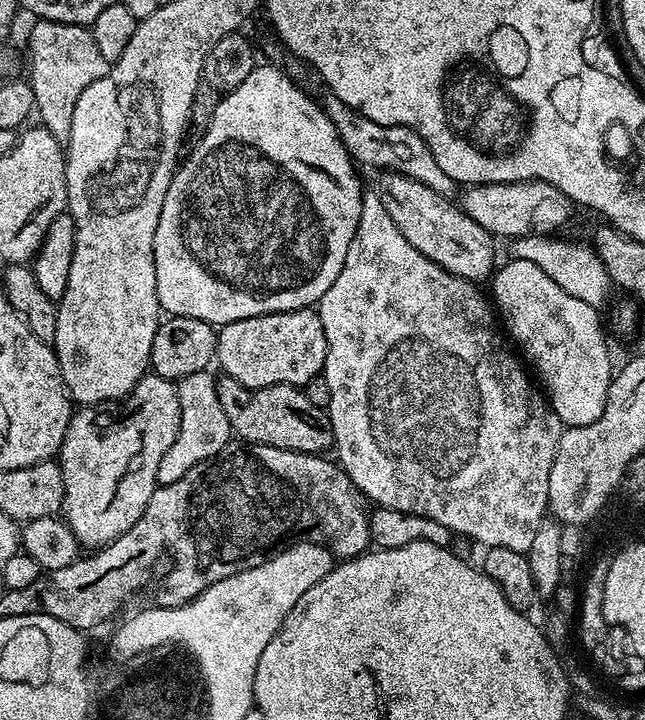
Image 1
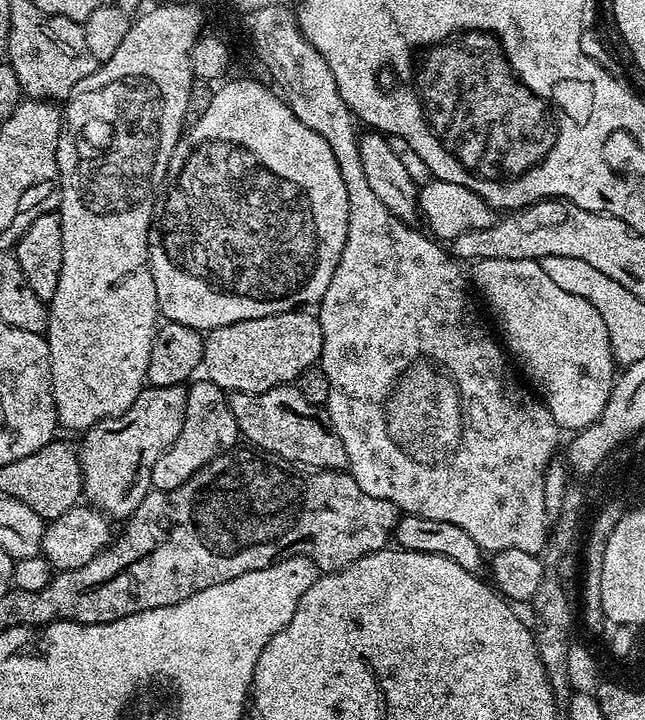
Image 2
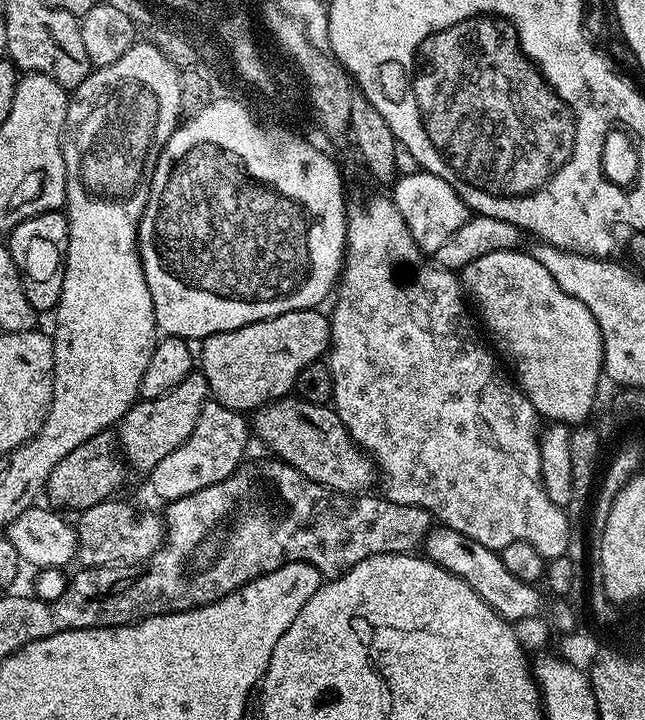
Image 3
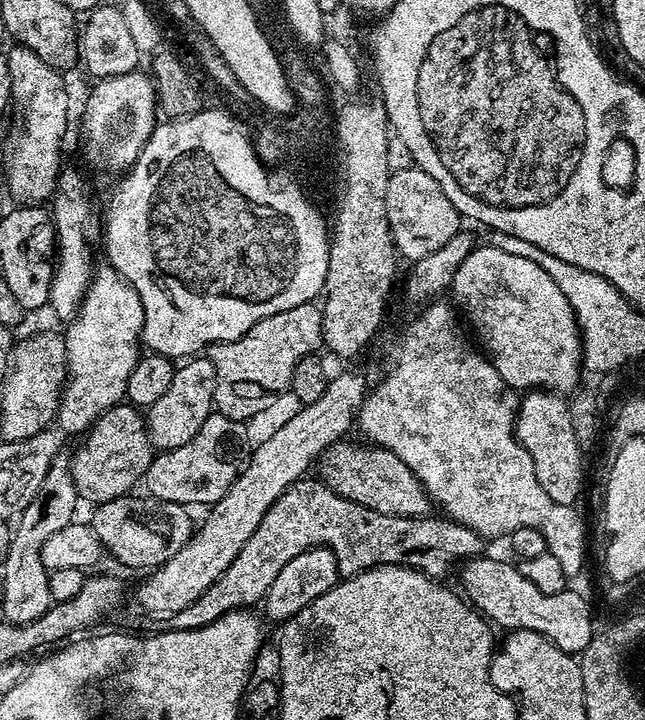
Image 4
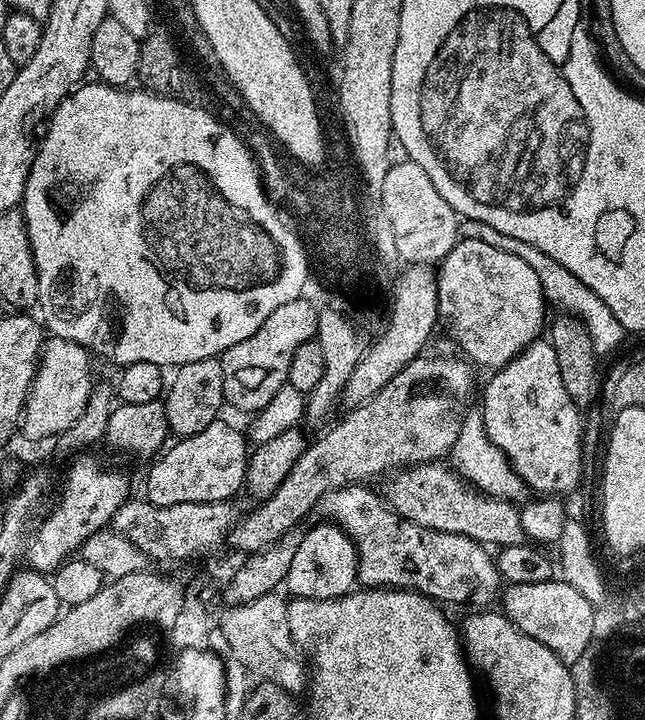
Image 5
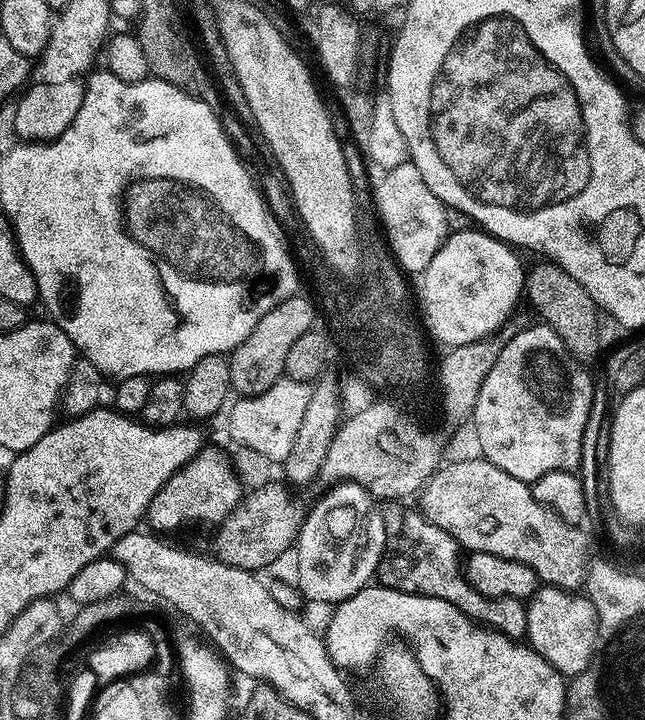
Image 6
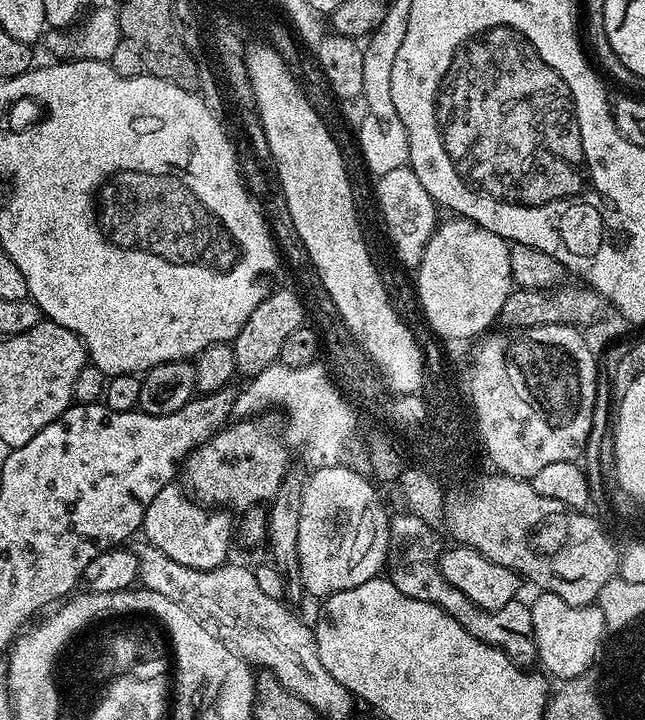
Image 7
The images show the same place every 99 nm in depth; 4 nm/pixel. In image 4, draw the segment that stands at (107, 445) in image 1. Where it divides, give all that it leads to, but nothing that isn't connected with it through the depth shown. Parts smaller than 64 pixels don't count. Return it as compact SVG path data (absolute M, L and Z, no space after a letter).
M204 354L185 359L177 367L174 382L170 382L166 394L162 394L162 398L158 398L158 402L154 402L146 410L148 437L152 440L153 449L169 452L178 446L186 446L186 442L190 442L190 438L198 434L202 422L206 422L206 418L212 415L214 411L212 395L215 389L214 362L210 362Z

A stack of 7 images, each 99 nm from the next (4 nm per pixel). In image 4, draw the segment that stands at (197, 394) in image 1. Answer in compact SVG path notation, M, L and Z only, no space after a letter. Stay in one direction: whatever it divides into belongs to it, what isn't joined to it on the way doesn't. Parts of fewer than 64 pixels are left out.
M213 411L212 415L206 418L206 422L202 422L198 434L194 434L194 438L186 442L186 446L153 455L152 464L146 470L142 481L143 487L148 487L147 495L153 500L185 506L216 504L222 494L230 490L245 463L249 444L248 432L244 428L247 427L241 421L231 420L220 412Z

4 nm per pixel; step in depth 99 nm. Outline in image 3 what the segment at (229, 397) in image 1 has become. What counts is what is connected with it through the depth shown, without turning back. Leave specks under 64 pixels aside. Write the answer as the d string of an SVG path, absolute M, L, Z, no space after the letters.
M289 394L255 409L250 428L255 439L257 436L272 451L269 453L332 492L364 494L372 483L377 483L378 469L372 457L354 442L335 407L306 402Z

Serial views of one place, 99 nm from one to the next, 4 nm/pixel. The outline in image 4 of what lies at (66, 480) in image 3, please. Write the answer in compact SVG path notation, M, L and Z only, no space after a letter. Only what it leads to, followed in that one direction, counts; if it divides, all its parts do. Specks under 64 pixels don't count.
M121 402L110 410L106 410L97 418L95 424L80 442L80 449L71 453L72 477L74 478L77 497L81 501L89 500L89 505L92 506L105 504L119 496L129 495L135 489L132 487L143 481L146 470L152 464L154 449L152 440L148 437L148 421L145 413L134 404Z

